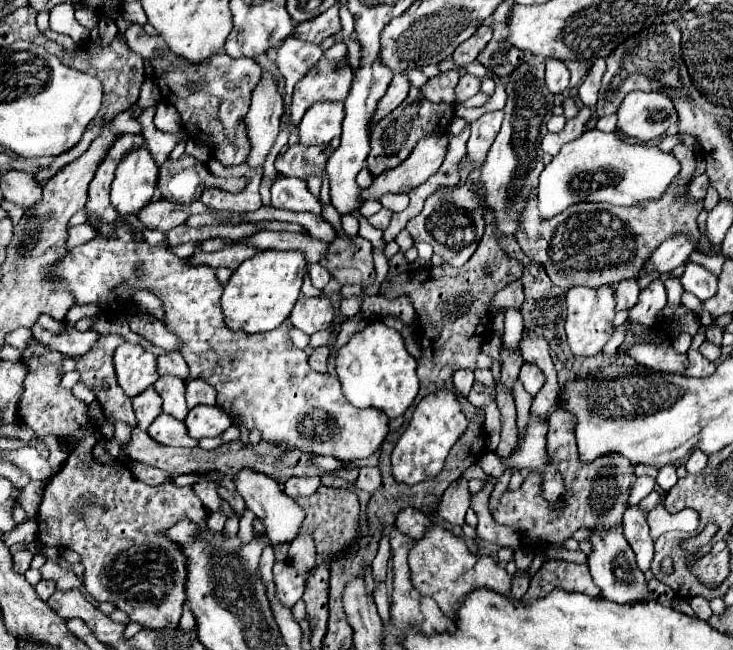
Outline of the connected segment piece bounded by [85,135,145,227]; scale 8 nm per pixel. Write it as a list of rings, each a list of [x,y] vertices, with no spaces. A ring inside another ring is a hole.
[[[121,135],[113,141],[113,145],[105,153],[103,161],[99,163],[95,177],[89,183],[89,197],[87,197],[89,201],[85,205],[87,223],[91,223],[93,227],[97,227],[97,221],[113,225],[115,219],[119,219],[117,209],[109,201],[109,185],[113,181],[115,165],[119,163],[121,153],[127,153],[127,149],[131,149],[131,145],[143,145],[143,143],[145,143],[145,139],[141,135]]]

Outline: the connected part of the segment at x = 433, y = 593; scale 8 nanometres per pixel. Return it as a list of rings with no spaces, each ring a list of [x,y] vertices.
[[[435,525],[435,529],[427,533],[427,537],[417,541],[417,545],[409,553],[409,567],[411,567],[411,581],[415,589],[421,595],[433,597],[439,609],[449,619],[457,619],[457,609],[461,601],[473,589],[485,587],[493,591],[511,591],[511,575],[505,569],[497,567],[491,557],[473,555],[461,537],[449,533],[441,525]]]

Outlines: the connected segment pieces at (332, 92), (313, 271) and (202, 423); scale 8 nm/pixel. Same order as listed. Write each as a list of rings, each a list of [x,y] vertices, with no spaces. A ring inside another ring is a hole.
[[[343,41],[335,43],[331,49],[325,51],[325,55],[321,57],[321,61],[317,65],[313,65],[307,75],[295,85],[293,91],[293,99],[291,99],[291,115],[289,115],[289,123],[295,127],[299,125],[301,117],[305,115],[305,111],[315,105],[315,103],[331,103],[331,101],[345,101],[347,93],[351,89],[351,81],[353,81],[353,73],[351,67],[347,63],[347,47]]]
[[[309,265],[309,277],[317,289],[323,289],[329,283],[331,273],[323,265]]]
[[[197,405],[187,413],[185,425],[187,425],[187,431],[193,439],[217,437],[231,425],[231,419],[219,407]]]

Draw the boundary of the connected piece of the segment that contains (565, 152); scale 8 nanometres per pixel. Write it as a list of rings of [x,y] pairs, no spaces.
[[[591,129],[579,139],[563,145],[553,161],[545,165],[537,187],[539,215],[541,219],[551,219],[557,213],[585,201],[629,207],[645,199],[661,197],[663,189],[667,189],[677,173],[679,161],[675,161],[671,153],[663,153],[657,147],[629,145],[613,133]]]

